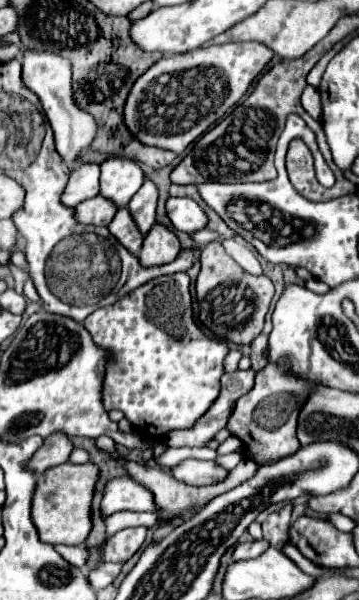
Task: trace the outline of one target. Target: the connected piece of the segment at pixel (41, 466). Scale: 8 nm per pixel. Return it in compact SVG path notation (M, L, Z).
M53 433L53 437L47 437L43 447L35 453L35 457L31 459L29 467L35 473L43 473L55 465L67 463L69 455L73 451L73 443L69 437L65 437L65 433Z

